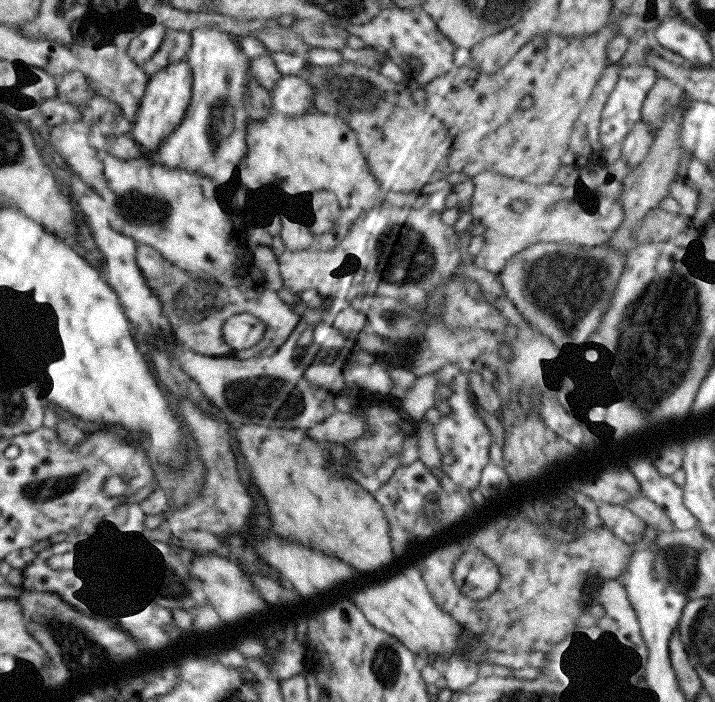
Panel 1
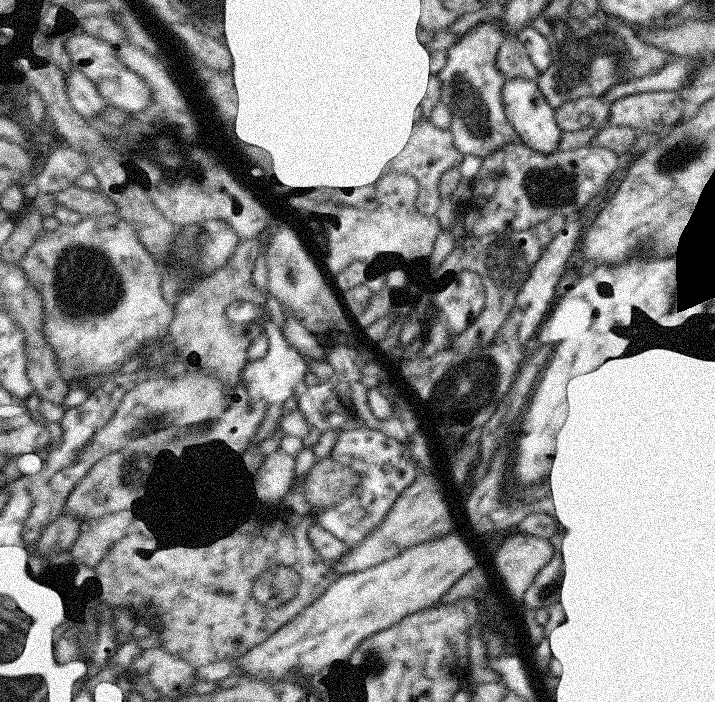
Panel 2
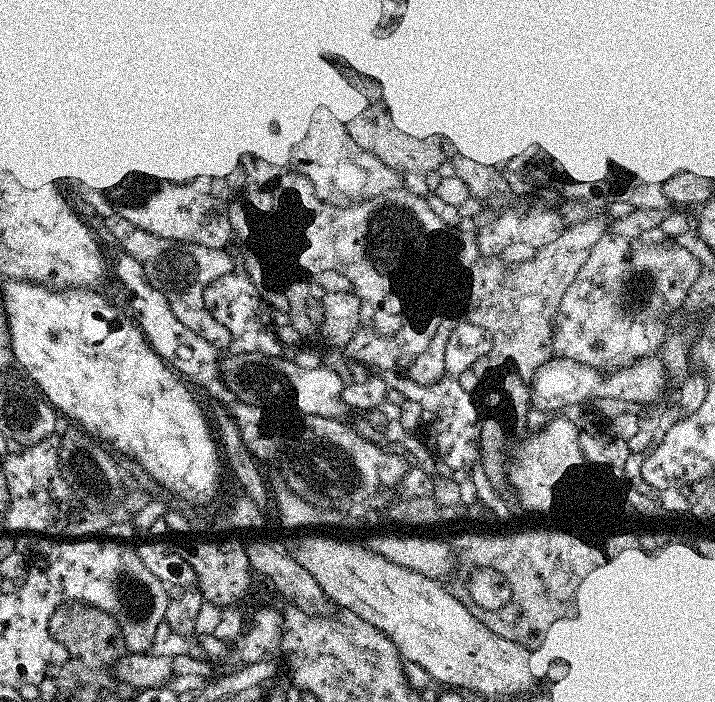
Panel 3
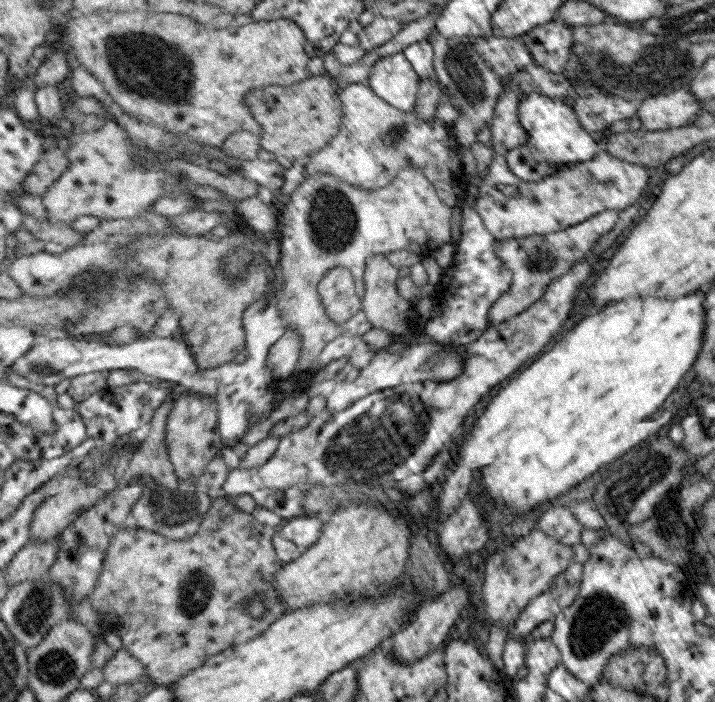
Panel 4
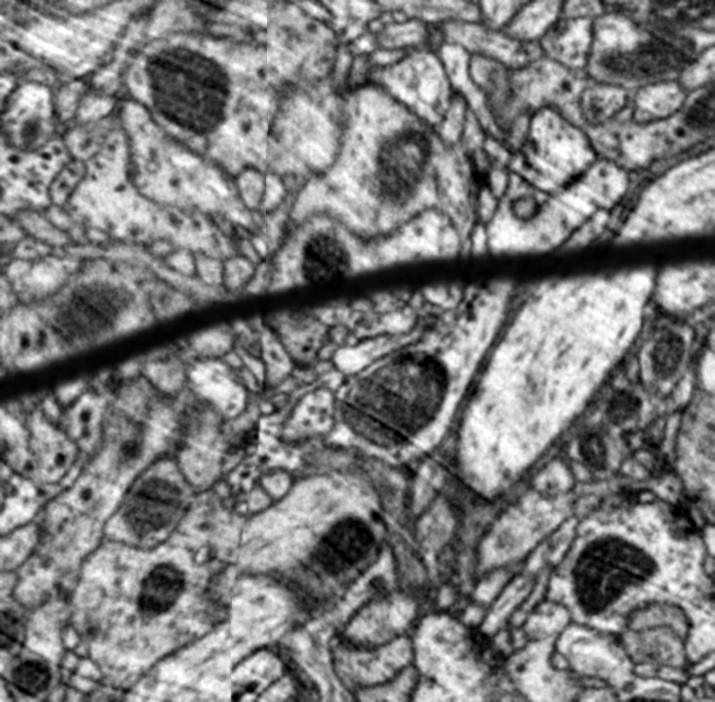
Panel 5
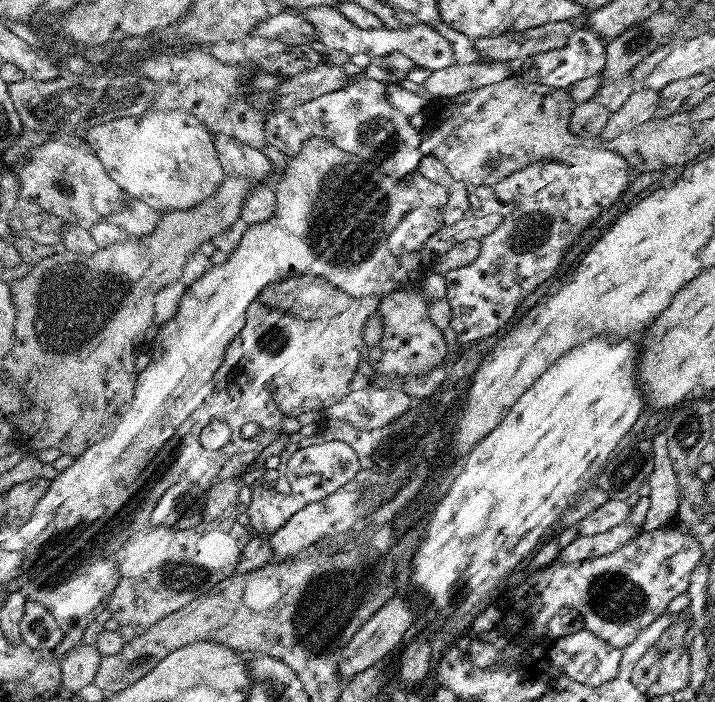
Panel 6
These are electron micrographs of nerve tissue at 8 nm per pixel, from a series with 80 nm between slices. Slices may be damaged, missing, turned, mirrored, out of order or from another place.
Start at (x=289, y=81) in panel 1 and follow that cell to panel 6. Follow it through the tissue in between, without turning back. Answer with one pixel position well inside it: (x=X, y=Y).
(x=363, y=125)

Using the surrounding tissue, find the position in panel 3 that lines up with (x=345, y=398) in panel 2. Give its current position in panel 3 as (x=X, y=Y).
(x=420, y=432)

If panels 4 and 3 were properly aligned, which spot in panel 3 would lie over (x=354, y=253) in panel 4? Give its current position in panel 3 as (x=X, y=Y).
(x=375, y=279)

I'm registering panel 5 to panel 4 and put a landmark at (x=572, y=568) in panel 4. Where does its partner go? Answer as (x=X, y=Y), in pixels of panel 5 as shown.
(x=564, y=522)

